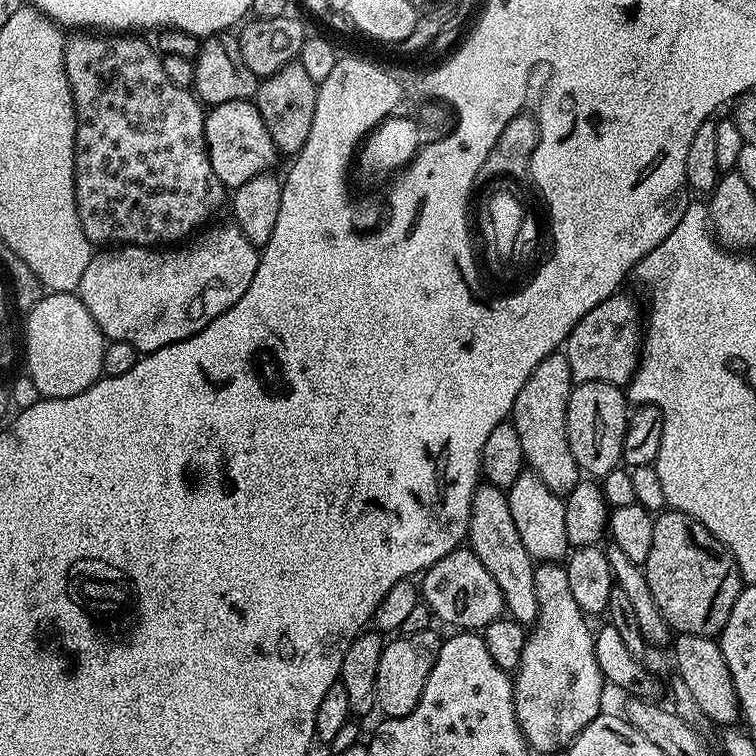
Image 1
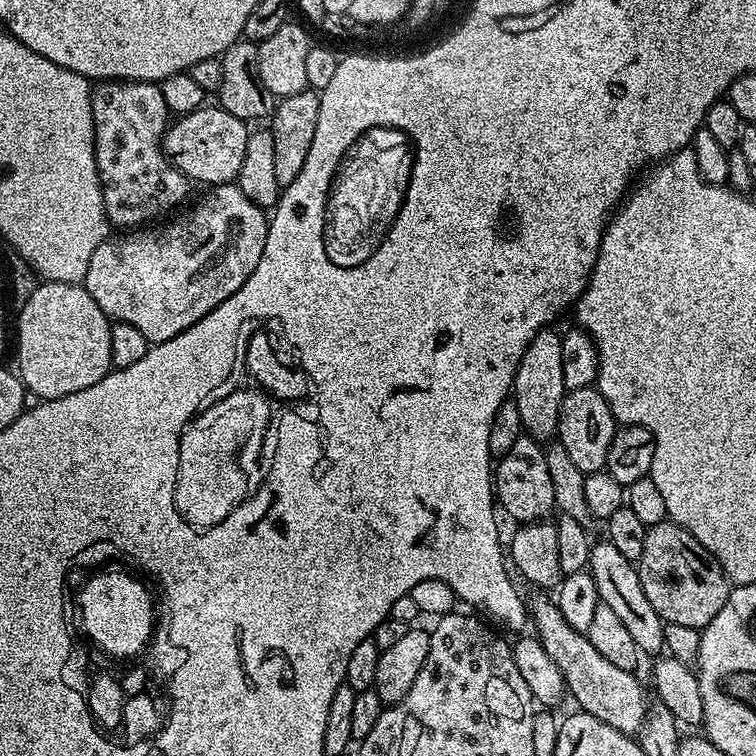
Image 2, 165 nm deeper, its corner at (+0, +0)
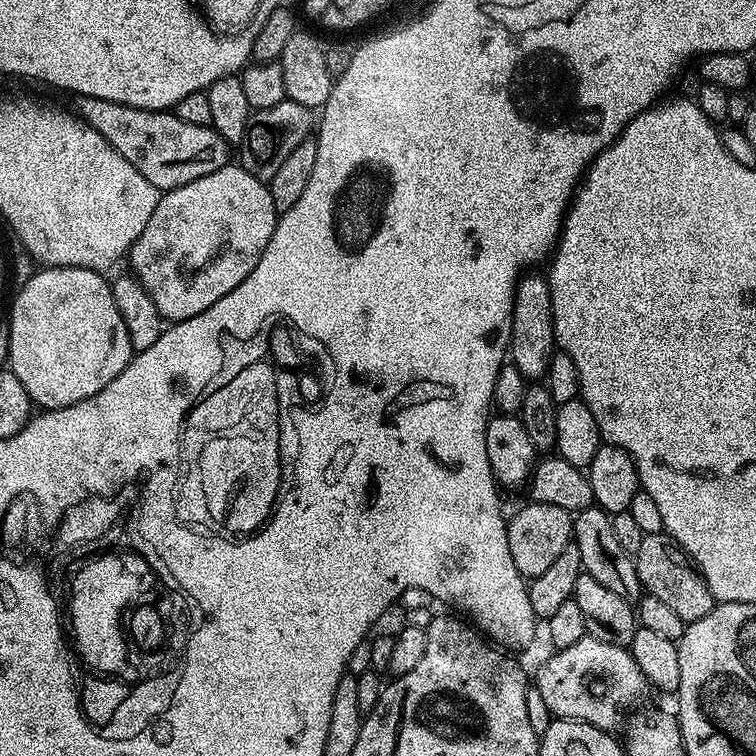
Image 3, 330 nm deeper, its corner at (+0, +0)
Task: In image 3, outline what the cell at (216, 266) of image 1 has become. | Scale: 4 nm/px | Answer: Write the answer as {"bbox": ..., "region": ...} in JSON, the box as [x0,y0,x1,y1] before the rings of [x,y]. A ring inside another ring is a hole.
{"bbox":[126,162,278,321],"region":[[[229,162],[223,164],[218,170],[214,170],[214,174],[194,178],[194,182],[186,182],[186,186],[167,189],[161,195],[158,206],[154,206],[154,214],[150,218],[150,222],[146,222],[146,230],[142,230],[142,234],[138,236],[132,249],[128,251],[126,260],[127,263],[132,263],[131,275],[135,276],[138,282],[142,282],[146,294],[150,294],[150,298],[154,300],[154,306],[158,306],[160,315],[164,317],[165,321],[189,320],[202,314],[202,310],[214,306],[214,302],[218,302],[218,298],[226,298],[226,294],[230,294],[230,290],[234,290],[234,286],[238,286],[248,277],[250,270],[254,270],[254,266],[258,266],[258,262],[262,258],[262,250],[266,250],[266,246],[274,234],[277,219],[278,209],[274,206],[267,183],[254,178],[254,174],[241,168],[239,163]]]}

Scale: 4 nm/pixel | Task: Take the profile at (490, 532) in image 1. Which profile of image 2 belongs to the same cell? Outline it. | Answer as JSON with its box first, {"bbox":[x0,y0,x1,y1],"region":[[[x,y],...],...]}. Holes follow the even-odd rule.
{"bbox":[526,594,646,734],"region":[[[544,594],[527,601],[526,607],[531,627],[538,637],[542,650],[550,654],[554,666],[562,670],[564,687],[569,697],[576,699],[575,707],[581,712],[598,718],[598,722],[606,722],[606,726],[614,726],[614,730],[636,734],[640,730],[646,707],[644,688],[636,681],[635,671],[627,672],[622,666],[613,666],[607,658],[602,658],[594,646],[590,646],[585,633],[574,630],[564,618],[562,610],[558,610],[555,599]]]}

